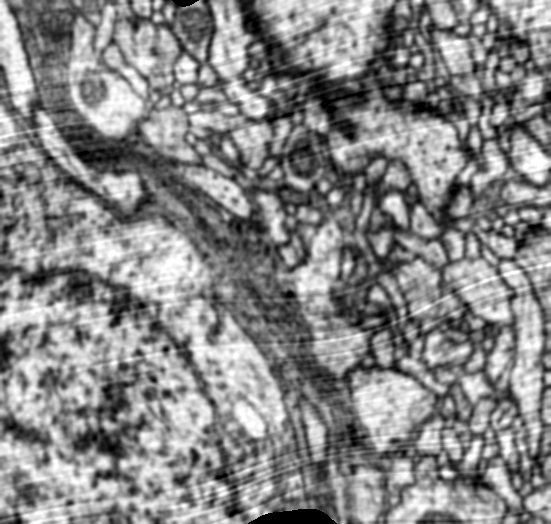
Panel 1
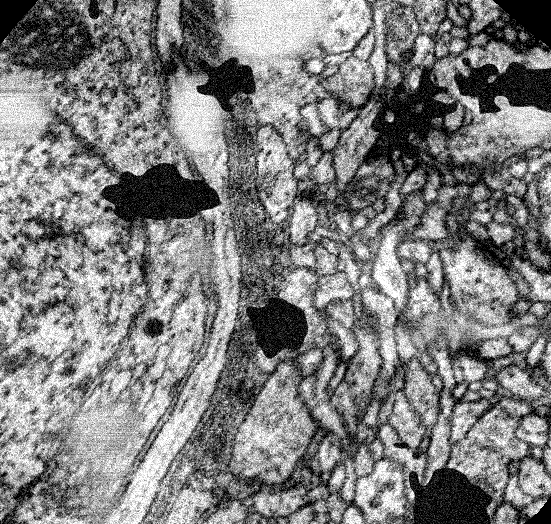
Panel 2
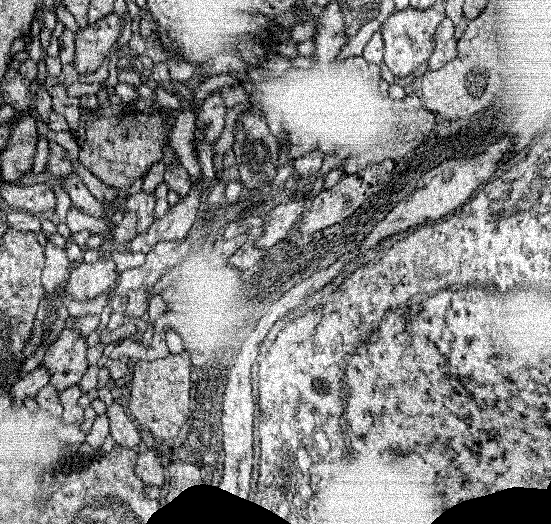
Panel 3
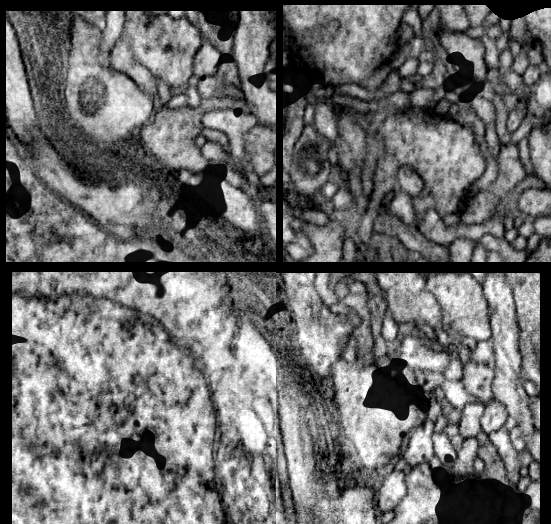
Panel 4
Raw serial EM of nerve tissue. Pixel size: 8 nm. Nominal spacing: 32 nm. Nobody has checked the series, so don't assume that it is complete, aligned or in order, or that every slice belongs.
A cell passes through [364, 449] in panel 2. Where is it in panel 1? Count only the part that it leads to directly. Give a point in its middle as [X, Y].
[477, 363]

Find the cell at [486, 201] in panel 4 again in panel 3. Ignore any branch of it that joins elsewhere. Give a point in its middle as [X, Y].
[82, 200]

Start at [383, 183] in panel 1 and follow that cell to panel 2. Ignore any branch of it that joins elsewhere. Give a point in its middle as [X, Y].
[436, 276]

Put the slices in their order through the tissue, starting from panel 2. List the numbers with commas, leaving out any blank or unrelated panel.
2, 3, 4, 1

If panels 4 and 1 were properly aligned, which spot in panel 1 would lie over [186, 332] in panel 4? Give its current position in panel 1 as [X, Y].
[168, 320]

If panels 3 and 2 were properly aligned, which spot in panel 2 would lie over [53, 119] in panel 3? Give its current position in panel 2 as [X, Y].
[547, 309]

